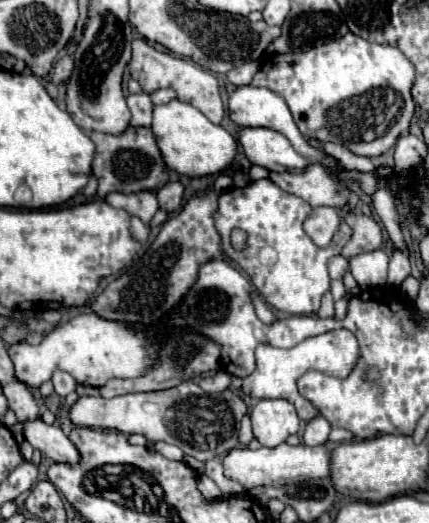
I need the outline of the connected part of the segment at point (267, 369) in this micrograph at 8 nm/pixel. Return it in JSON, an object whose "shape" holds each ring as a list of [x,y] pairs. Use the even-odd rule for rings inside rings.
{"shape":[[[331,330],[331,332],[319,334],[319,336],[307,338],[291,350],[281,350],[281,348],[269,346],[269,344],[261,344],[261,346],[257,346],[257,352],[255,352],[255,358],[257,358],[255,372],[249,374],[247,378],[243,378],[243,392],[253,398],[289,400],[295,406],[299,418],[309,422],[317,416],[317,410],[313,408],[313,404],[309,400],[305,400],[297,392],[297,378],[307,370],[321,370],[331,376],[345,378],[357,364],[357,356],[359,356],[359,344],[349,330]]]}

